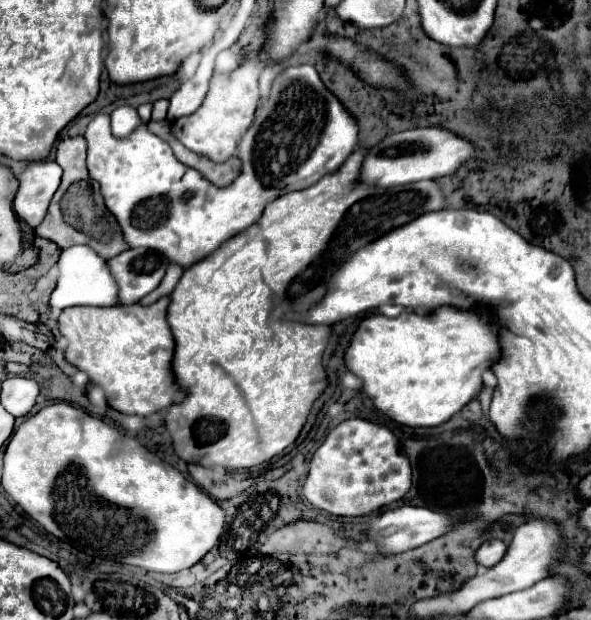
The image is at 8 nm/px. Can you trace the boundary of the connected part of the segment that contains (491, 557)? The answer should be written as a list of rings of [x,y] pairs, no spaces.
[[[489,539],[475,551],[475,563],[481,567],[493,567],[497,565],[497,561],[501,561],[501,557],[505,555],[505,549],[507,549],[507,543],[499,539]]]

